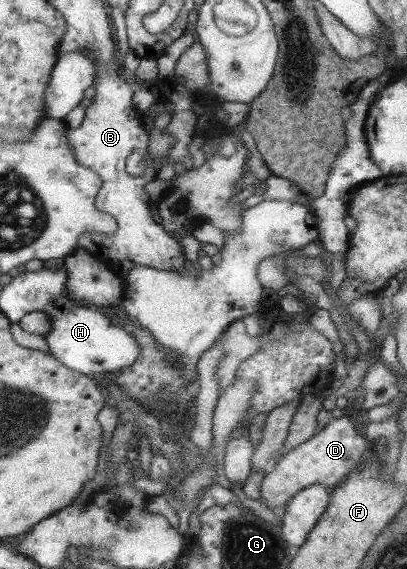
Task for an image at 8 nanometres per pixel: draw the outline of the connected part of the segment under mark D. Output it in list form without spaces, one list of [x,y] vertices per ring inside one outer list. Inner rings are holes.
[[[347,415],[332,417],[317,435],[285,453],[274,465],[274,469],[262,478],[259,494],[262,503],[272,510],[285,505],[286,501],[290,501],[306,487],[318,484],[329,490],[334,489],[346,479],[350,470],[361,464],[362,455],[369,447],[367,439],[358,435]]]

